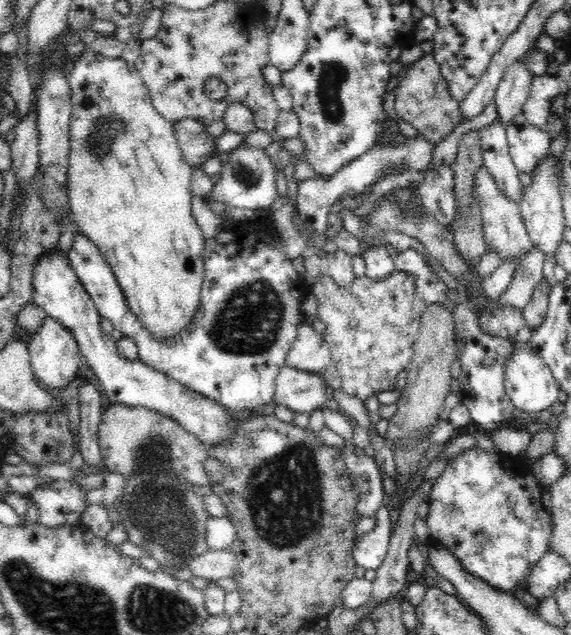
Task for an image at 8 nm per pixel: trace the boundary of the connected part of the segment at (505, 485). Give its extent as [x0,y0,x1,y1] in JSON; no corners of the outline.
[426,447,554,597]

